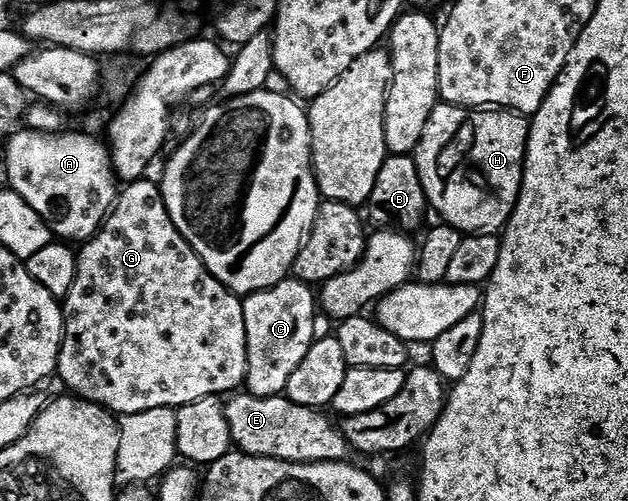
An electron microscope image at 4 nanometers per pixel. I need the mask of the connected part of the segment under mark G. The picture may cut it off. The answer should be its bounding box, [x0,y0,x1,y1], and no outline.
[57,178,248,417]

